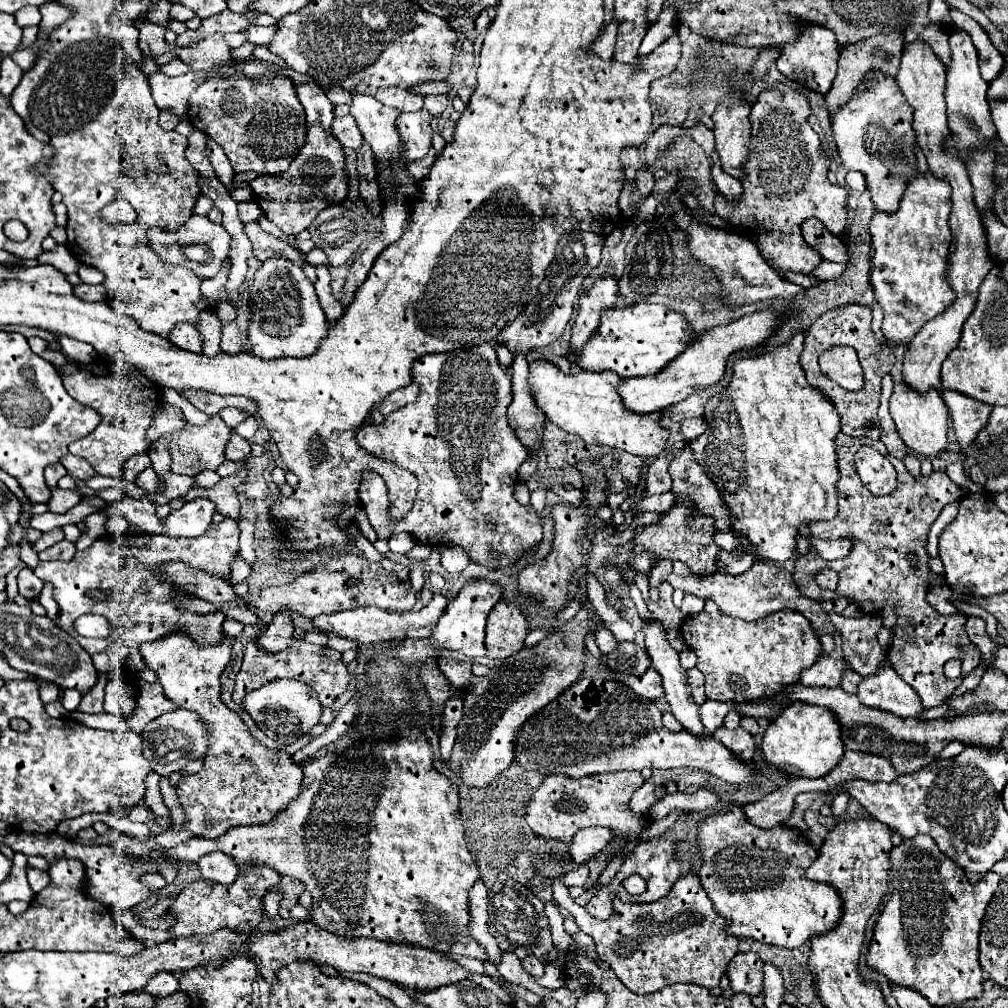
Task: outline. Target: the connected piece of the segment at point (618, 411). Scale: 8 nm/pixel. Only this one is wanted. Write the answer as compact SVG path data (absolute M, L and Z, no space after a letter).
M534 361L530 363L528 381L532 385L536 405L542 409L542 413L564 431L582 437L586 443L606 445L642 457L656 457L658 453L666 451L668 429L660 425L664 411L656 411L650 415L632 413L618 393L620 377L616 373L580 371L576 375L566 375L548 361Z

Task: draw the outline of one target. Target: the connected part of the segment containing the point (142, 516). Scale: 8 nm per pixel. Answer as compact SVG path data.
M126 497L126 499L110 505L104 511L108 513L108 517L112 517L114 513L122 513L128 519L128 523L138 525L144 533L161 534L163 531L162 521L156 514L156 505L152 505L148 499Z

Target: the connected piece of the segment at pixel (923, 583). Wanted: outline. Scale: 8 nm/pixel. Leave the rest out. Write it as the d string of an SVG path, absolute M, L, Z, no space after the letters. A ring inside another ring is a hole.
M844 433L836 437L838 445L838 515L832 521L818 521L810 525L812 537L820 539L850 539L852 549L844 559L824 561L810 551L808 557L800 557L796 561L796 585L804 589L806 597L814 601L828 601L832 595L852 597L854 603L868 615L877 615L884 607L894 607L898 613L898 621L892 628L894 637L888 649L888 661L894 671L920 695L924 709L942 705L954 689L962 683L966 673L970 673L980 663L980 651L968 639L964 631L966 615L940 615L934 607L926 603L926 593L932 585L940 585L940 575L934 575L928 567L926 553L926 535L944 509L946 503L958 501L962 489L950 481L946 473L932 473L930 477L914 479L900 459L890 461L896 467L896 491L884 497L872 495L860 481L854 467L854 453L864 445L874 447L878 453L888 457L888 451L882 441L872 439L852 439ZM908 555L916 555L916 565L910 565ZM830 567L838 573L838 589L826 591L814 583L814 575L822 569ZM950 659L962 661L962 675L958 679L944 677L944 663Z

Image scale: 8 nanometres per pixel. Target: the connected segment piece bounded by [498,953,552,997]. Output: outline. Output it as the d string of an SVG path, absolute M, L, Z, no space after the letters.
M504 953L504 963L498 965L498 971L500 975L510 981L512 985L518 985L518 987L524 987L540 997L552 997L552 993L544 987L540 987L532 975L528 975L520 963L520 959L514 955L514 953Z

